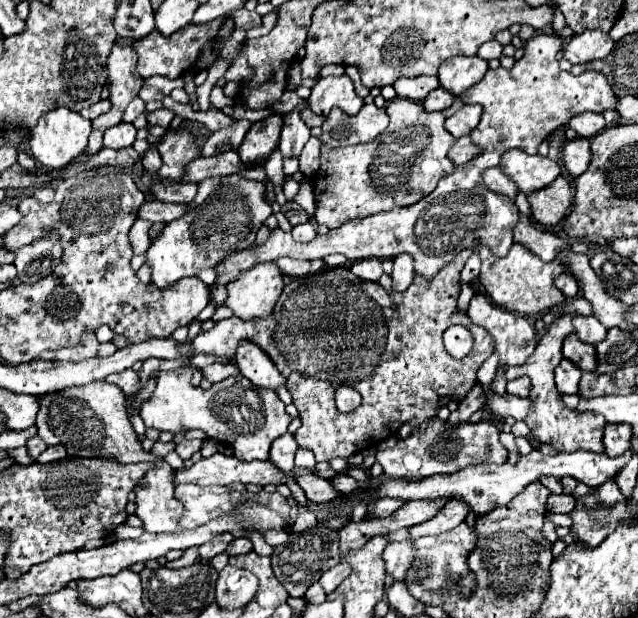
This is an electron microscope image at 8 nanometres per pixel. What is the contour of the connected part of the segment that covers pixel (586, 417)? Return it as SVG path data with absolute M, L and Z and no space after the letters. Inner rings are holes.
M559 315L557 321L539 339L539 345L533 351L533 355L523 365L509 367L505 377L507 377L507 381L511 381L513 377L529 377L531 379L529 399L531 399L533 405L529 409L529 415L527 415L525 423L529 425L531 437L533 437L535 443L549 443L557 451L585 449L585 451L593 451L593 453L603 453L603 429L605 429L607 421L603 421L603 417L593 415L593 413L579 413L577 409L569 409L561 401L561 395L559 395L559 391L557 391L557 387L553 383L553 369L563 359L563 355L561 355L563 339L569 333L573 333L573 325L571 325L573 317L575 315Z

